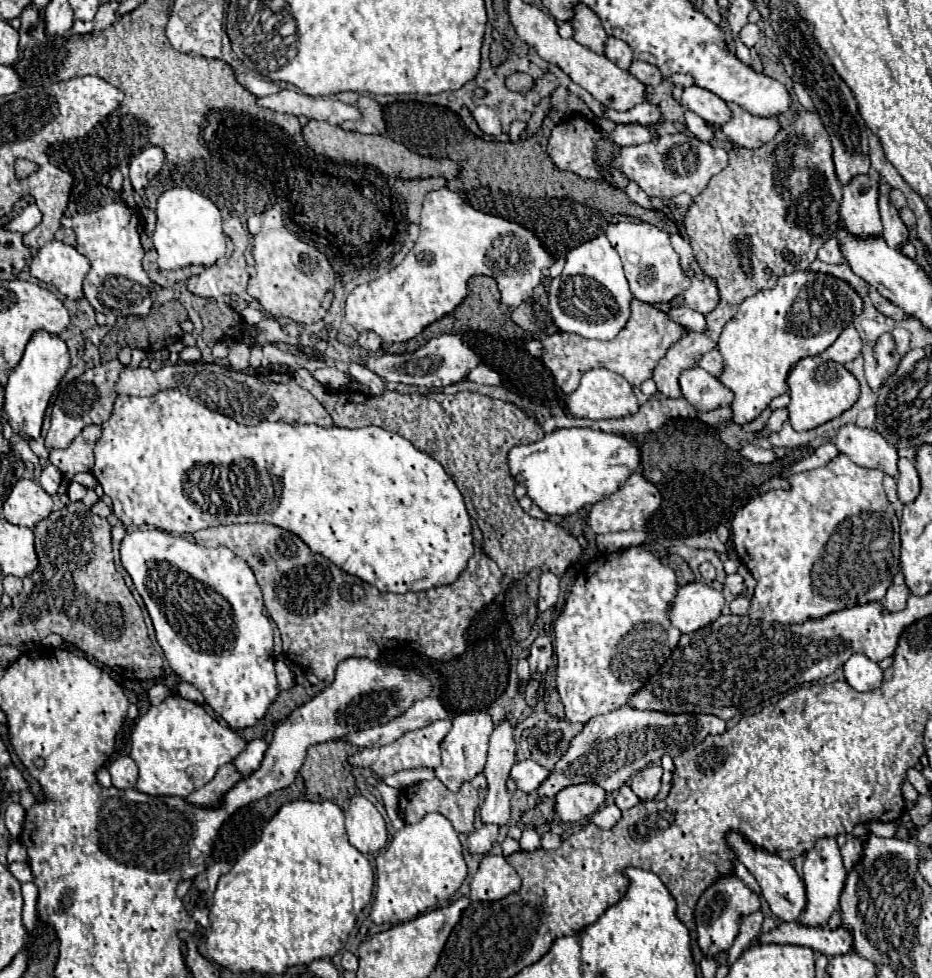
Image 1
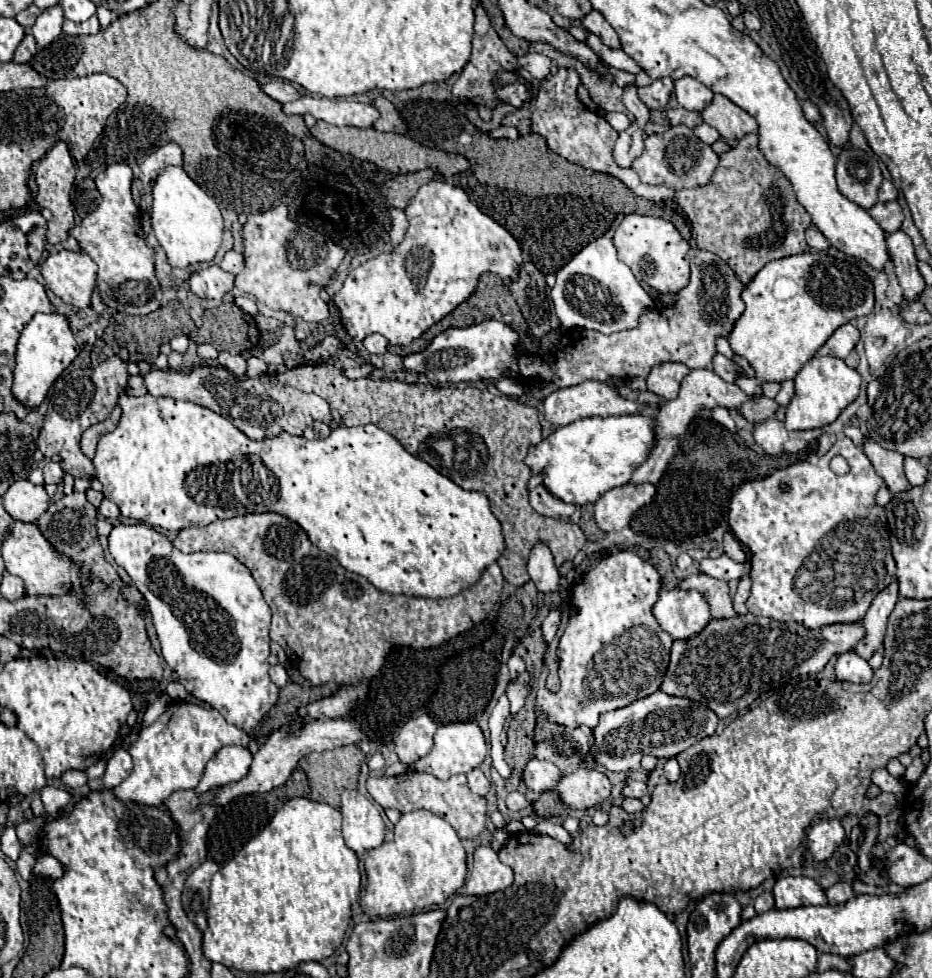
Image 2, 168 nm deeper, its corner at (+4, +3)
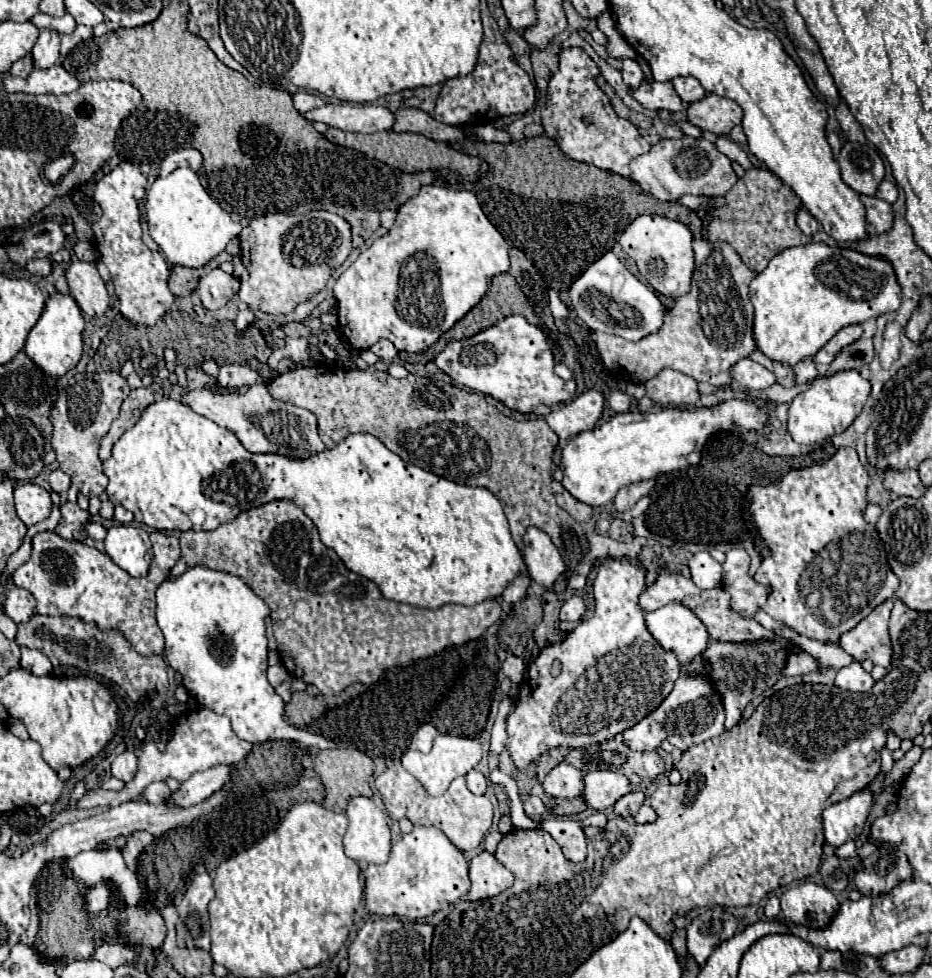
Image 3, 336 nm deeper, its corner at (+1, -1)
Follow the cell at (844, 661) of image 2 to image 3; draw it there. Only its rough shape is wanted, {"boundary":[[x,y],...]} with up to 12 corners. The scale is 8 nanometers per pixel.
{"boundary":[[859,661],[841,667],[835,685],[845,691],[871,691],[873,677]]}

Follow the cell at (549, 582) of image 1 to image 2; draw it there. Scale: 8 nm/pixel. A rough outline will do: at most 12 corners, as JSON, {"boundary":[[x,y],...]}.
{"boundary":[[548,545],[530,551],[528,573],[538,591],[556,591],[560,573]]}

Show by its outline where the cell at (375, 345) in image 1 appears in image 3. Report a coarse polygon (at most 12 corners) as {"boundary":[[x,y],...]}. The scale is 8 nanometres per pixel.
{"boundary":[[387,339],[371,347],[377,357],[391,361],[397,357],[397,349]]}

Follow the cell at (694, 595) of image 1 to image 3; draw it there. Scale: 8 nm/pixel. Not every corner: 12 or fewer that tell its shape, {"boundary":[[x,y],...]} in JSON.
{"boundary":[[679,601],[647,613],[679,663],[707,647],[707,627]]}

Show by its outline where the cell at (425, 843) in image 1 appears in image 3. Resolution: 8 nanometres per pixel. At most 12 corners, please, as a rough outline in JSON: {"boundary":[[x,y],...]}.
{"boundary":[[413,827],[365,869],[365,907],[425,919],[469,891],[441,829]]}

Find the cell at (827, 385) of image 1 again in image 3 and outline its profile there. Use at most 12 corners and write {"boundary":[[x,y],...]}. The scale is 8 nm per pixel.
{"boundary":[[859,371],[817,377],[787,411],[793,441],[845,431],[871,385]]}

